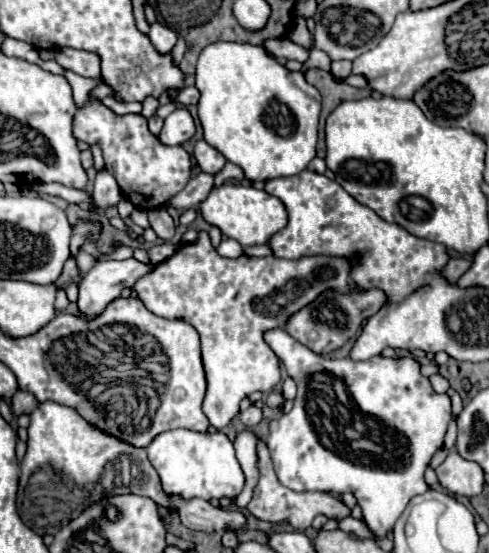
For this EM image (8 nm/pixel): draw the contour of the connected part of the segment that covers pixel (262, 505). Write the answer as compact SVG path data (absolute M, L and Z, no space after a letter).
M258 441L258 471L260 471L260 479L254 487L254 493L252 493L252 499L248 503L248 511L258 517L258 519L264 519L264 521L270 521L270 523L280 523L280 521L286 521L290 523L294 529L298 531L304 531L310 527L312 519L316 515L326 515L328 519L342 519L342 517L350 517L350 509L340 501L336 499L334 495L330 493L310 493L310 491L304 491L304 493L296 493L292 489L286 489L276 473L274 473L274 467L272 467L272 459L270 459L270 453L268 453L268 447L264 441Z

